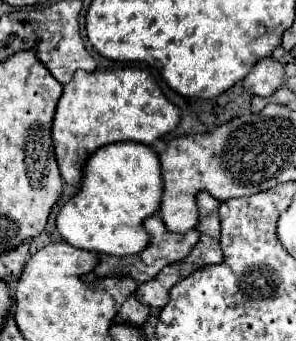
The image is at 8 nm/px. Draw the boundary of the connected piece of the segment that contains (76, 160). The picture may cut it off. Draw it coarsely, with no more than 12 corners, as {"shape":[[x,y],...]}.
{"shape":[[137,67],[75,71],[51,127],[63,181],[103,145],[151,145],[179,109]]}

